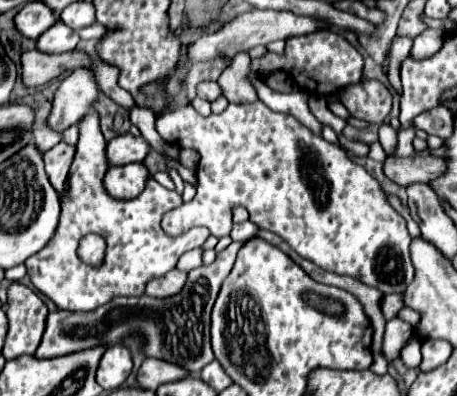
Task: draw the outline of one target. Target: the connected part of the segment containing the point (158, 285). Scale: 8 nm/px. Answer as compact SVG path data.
M172 269L164 277L150 281L146 285L146 295L166 299L166 297L172 297L172 295L178 295L182 291L184 283L186 283L186 273L182 273L178 269Z

